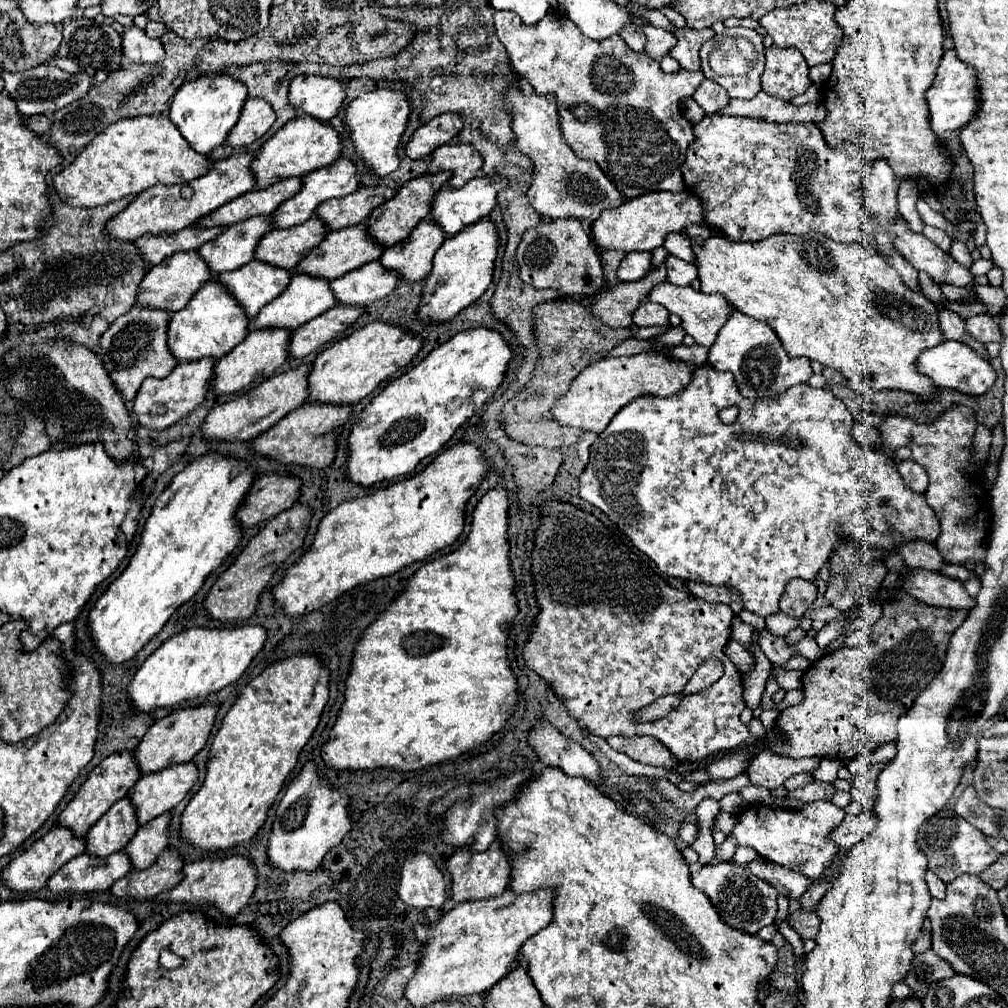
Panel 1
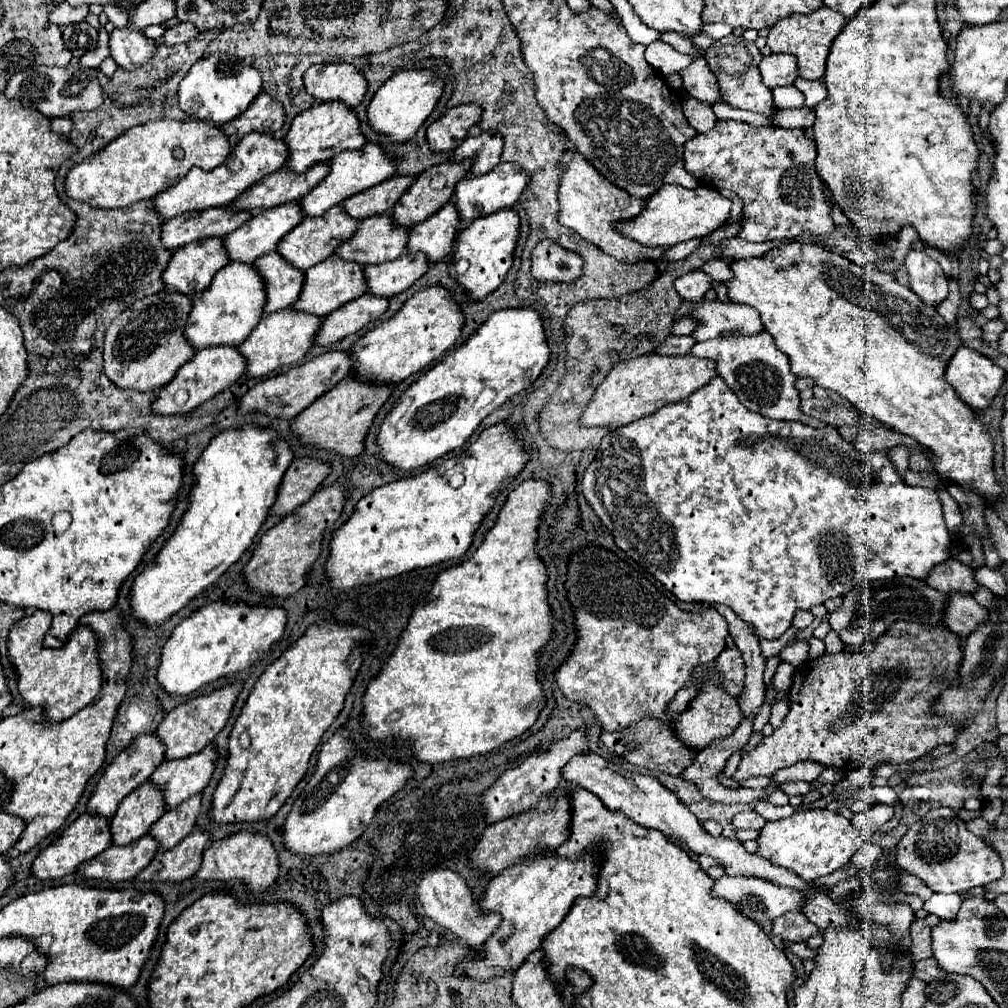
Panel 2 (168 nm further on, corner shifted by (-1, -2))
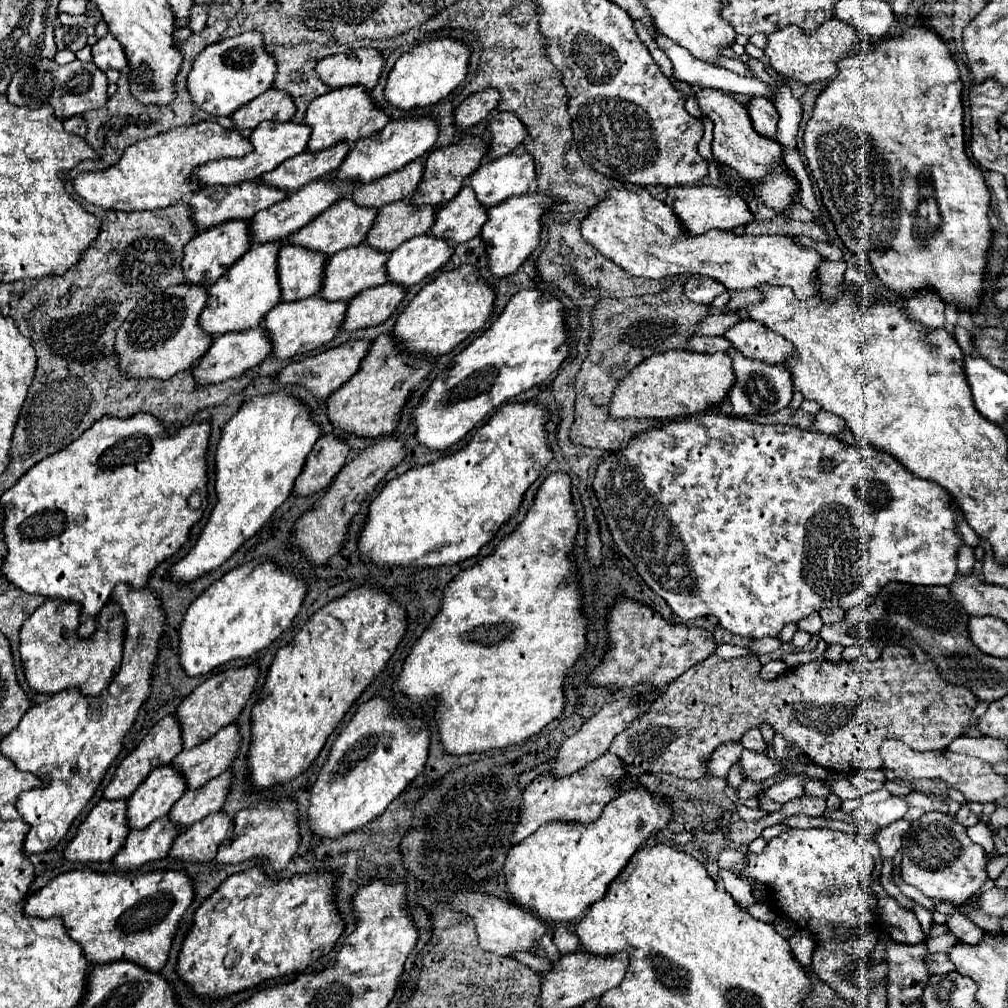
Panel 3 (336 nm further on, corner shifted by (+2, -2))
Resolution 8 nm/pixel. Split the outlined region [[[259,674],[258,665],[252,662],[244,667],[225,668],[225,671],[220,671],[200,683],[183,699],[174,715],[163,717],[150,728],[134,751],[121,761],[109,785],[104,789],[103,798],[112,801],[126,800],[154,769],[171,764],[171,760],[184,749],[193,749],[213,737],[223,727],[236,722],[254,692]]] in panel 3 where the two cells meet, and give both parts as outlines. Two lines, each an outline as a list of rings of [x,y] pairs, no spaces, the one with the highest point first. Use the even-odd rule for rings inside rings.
[[[255,662],[244,667],[225,668],[225,671],[220,671],[200,683],[185,697],[174,714],[181,723],[184,749],[193,749],[213,737],[223,727],[236,722],[254,692],[259,674],[259,667]]]
[[[176,715],[163,717],[153,728],[150,728],[145,738],[138,743],[134,751],[121,761],[109,785],[104,789],[103,798],[112,801],[119,799],[126,800],[154,769],[171,764],[171,760],[179,755],[181,751],[184,751],[184,747],[179,719]]]

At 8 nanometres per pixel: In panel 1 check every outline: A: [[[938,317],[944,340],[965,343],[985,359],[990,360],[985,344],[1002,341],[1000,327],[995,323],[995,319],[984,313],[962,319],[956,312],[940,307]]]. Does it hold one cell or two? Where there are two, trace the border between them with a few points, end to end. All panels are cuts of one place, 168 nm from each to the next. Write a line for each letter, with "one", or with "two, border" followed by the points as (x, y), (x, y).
A: two, border (966, 319), (964, 323), (967, 333), (984, 344)

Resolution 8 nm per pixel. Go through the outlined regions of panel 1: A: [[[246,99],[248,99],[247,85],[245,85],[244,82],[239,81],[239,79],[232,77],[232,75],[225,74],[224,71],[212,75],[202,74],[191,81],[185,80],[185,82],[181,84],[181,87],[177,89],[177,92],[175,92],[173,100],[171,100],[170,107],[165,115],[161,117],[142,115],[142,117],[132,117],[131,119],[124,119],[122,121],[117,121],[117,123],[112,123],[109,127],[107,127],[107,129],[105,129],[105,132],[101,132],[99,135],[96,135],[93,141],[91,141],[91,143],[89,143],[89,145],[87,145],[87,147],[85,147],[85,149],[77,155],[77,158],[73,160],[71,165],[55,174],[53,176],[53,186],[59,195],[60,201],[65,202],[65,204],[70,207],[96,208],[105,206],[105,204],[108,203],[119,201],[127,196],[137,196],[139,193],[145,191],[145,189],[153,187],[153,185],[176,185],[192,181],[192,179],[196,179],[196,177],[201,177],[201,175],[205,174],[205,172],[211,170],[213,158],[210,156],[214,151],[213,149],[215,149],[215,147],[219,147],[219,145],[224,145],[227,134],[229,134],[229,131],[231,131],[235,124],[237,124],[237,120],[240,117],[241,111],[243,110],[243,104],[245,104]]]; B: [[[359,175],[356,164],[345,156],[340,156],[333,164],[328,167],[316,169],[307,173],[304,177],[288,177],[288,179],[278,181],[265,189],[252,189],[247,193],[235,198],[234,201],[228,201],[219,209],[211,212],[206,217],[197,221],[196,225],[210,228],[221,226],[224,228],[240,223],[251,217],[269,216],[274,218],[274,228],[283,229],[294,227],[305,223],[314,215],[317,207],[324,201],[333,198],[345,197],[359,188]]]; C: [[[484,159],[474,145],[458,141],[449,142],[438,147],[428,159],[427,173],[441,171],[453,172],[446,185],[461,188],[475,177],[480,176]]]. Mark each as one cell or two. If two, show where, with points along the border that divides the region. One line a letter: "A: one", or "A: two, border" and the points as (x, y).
A: two, border (166, 113), (191, 147), (203, 154), (210, 155)
B: two, border (302, 178), (299, 190), (285, 200), (272, 214)
C: one

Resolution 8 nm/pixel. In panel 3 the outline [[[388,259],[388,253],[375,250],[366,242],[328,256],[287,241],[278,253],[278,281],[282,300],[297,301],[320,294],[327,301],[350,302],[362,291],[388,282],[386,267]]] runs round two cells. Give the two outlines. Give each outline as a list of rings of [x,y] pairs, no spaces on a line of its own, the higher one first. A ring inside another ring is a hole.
[[[286,242],[278,253],[282,300],[297,301],[320,294],[328,255]]]
[[[366,242],[328,256],[320,296],[327,301],[350,302],[353,297],[356,297],[362,291],[384,285],[388,282],[386,267],[388,259],[388,253],[375,250],[374,247],[368,246]]]

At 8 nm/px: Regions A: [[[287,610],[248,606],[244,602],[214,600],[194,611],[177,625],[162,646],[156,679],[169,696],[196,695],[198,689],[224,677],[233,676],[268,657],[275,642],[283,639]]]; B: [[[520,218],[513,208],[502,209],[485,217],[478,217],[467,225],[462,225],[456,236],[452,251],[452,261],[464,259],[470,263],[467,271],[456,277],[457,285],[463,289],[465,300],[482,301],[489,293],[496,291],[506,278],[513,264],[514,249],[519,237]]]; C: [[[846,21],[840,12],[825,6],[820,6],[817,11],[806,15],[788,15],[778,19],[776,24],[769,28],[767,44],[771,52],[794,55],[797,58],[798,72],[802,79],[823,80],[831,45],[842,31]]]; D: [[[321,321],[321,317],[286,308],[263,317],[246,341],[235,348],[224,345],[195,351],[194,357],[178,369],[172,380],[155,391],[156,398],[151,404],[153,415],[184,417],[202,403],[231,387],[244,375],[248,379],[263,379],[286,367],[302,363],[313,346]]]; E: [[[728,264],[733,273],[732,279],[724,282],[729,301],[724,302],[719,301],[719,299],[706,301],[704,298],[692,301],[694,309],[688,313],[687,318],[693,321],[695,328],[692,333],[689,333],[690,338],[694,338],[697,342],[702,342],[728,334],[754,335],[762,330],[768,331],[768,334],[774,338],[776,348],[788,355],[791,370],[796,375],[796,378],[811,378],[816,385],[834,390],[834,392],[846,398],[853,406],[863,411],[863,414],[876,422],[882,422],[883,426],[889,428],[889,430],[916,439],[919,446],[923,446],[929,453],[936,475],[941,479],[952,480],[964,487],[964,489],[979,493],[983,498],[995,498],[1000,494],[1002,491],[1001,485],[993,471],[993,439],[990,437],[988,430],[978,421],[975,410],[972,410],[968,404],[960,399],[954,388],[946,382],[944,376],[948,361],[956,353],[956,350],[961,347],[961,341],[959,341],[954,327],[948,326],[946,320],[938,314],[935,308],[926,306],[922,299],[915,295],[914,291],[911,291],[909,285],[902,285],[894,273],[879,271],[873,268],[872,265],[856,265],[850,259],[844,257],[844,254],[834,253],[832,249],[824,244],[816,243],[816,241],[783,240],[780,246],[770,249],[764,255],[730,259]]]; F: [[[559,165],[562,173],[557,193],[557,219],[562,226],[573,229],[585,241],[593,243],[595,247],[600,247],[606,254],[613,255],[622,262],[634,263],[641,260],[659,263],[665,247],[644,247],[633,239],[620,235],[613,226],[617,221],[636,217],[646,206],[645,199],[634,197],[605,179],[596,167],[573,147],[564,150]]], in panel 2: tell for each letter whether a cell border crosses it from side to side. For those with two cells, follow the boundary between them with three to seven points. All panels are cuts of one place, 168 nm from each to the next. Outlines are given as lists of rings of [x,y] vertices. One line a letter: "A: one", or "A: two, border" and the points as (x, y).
A: one
B: one
C: one
D: two, border (235, 348), (245, 361), (245, 374)
E: two, border (729, 300), (751, 306), (758, 313), (763, 329)
F: one

